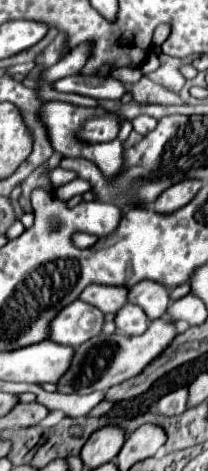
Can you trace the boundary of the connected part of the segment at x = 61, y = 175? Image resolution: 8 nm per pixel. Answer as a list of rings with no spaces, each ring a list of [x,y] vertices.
[[[57,167],[57,169],[49,171],[49,177],[51,177],[51,185],[53,185],[53,187],[61,187],[61,185],[65,185],[65,183],[77,179],[77,173],[73,173],[73,171],[65,171],[65,169]]]

